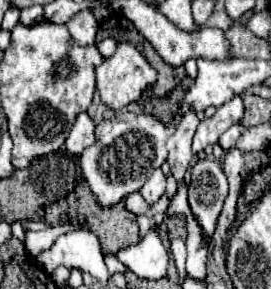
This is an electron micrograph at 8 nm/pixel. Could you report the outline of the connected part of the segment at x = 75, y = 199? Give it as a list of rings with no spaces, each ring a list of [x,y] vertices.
[[[80,180],[76,184],[76,188],[66,196],[62,198],[60,202],[54,202],[50,206],[46,206],[46,220],[50,224],[60,224],[60,222],[84,222],[88,230],[92,230],[98,238],[100,238],[100,246],[102,246],[102,252],[104,254],[114,254],[118,252],[120,248],[126,248],[126,246],[132,246],[132,244],[138,244],[140,240],[140,234],[138,234],[138,224],[136,224],[136,216],[126,210],[124,206],[124,200],[120,204],[114,204],[110,208],[102,208],[96,200],[96,196],[92,194],[90,186],[86,184],[86,180]]]

